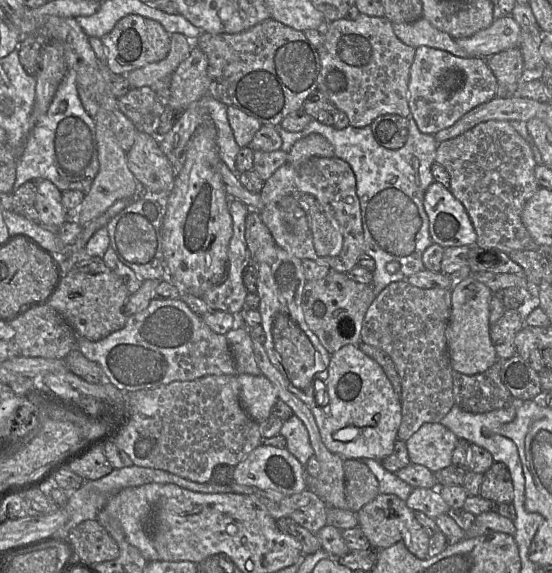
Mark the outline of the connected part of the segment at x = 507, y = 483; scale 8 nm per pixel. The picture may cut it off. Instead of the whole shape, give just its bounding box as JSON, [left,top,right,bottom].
[480,462,513,504]

